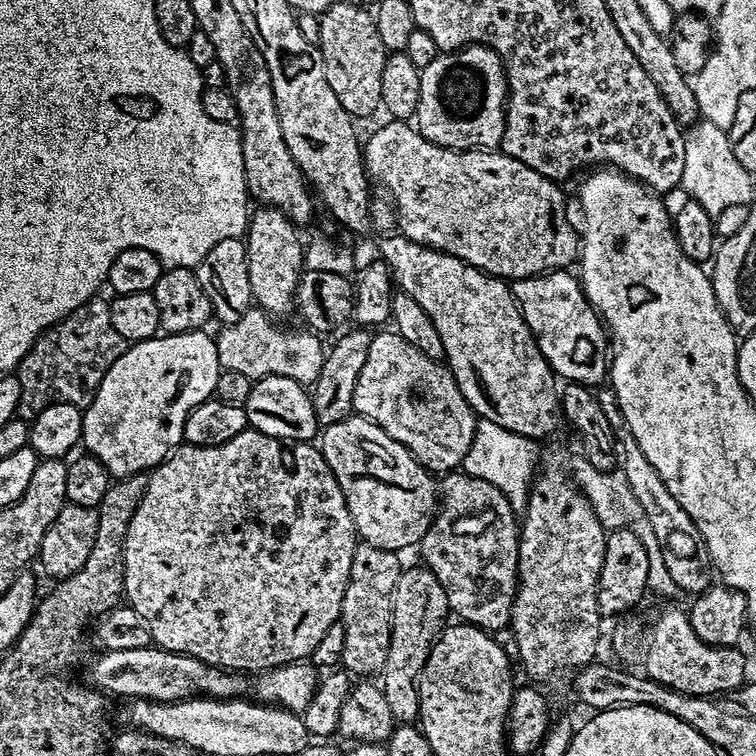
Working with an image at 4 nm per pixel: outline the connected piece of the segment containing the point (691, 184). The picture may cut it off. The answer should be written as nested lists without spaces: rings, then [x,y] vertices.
[[[702,118],[685,131],[684,149],[686,155],[680,179],[681,189],[687,197],[705,207],[712,217],[718,216],[727,206],[748,205],[753,201],[753,175],[735,157],[727,131]]]

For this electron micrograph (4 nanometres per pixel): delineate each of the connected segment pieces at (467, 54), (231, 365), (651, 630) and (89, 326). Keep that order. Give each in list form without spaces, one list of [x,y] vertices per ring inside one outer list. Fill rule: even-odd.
[[[470,44],[454,52],[441,51],[440,56],[421,71],[420,81],[422,94],[418,98],[414,124],[430,142],[441,144],[443,148],[461,150],[499,149],[504,133],[504,110],[508,103],[508,79],[504,77],[504,63],[493,48],[487,48],[484,44]]]
[[[253,306],[238,322],[223,325],[214,336],[221,369],[238,370],[238,374],[246,374],[254,382],[267,376],[285,376],[305,386],[315,384],[322,374],[326,351],[325,345],[320,345],[321,337],[311,330],[287,332],[276,324],[279,323],[267,312]]]
[[[683,607],[666,609],[656,624],[648,624],[645,628],[640,620],[628,620],[618,625],[612,636],[612,648],[616,651],[615,659],[623,667],[691,696],[716,698],[719,692],[735,693],[750,676],[748,660],[739,652],[741,649],[736,646],[719,648],[702,642],[702,638],[694,634],[694,626],[690,626]]]
[[[100,299],[87,300],[85,304],[78,306],[78,310],[62,317],[52,327],[45,328],[32,344],[32,349],[21,358],[20,366],[14,372],[16,381],[20,383],[20,397],[16,407],[16,416],[19,419],[31,422],[39,412],[46,410],[46,406],[51,404],[87,406],[92,401],[102,378],[106,378],[106,370],[110,370],[110,366],[118,362],[126,347],[122,334],[118,334],[118,330],[114,330],[113,324],[110,323],[109,301]]]

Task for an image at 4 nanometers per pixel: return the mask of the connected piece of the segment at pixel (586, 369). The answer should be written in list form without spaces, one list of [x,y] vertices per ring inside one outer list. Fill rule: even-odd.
[[[557,270],[542,276],[527,276],[511,285],[516,305],[536,339],[538,350],[557,377],[573,384],[600,386],[610,372],[610,336],[596,309],[580,289],[571,271]]]

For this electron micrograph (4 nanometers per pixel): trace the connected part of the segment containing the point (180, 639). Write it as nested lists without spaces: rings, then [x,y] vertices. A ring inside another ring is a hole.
[[[251,426],[245,428],[242,434],[230,438],[230,442],[222,442],[222,446],[206,446],[203,448],[202,446],[194,446],[184,442],[168,459],[163,460],[157,468],[152,469],[146,486],[146,494],[142,494],[142,502],[138,502],[138,510],[134,510],[134,514],[130,518],[130,530],[126,534],[126,542],[124,543],[124,594],[126,604],[127,607],[138,610],[138,614],[142,614],[142,618],[148,623],[148,629],[152,635],[152,644],[157,648],[165,648],[167,652],[186,654],[187,656],[198,658],[210,666],[227,668],[233,672],[243,672],[245,674],[264,672],[267,668],[277,668],[283,664],[304,662],[311,657],[314,646],[318,646],[318,641],[326,635],[326,630],[330,630],[330,626],[334,626],[339,621],[342,598],[346,594],[346,586],[350,578],[350,562],[354,562],[354,550],[357,543],[356,527],[350,518],[350,510],[346,506],[346,498],[342,494],[342,486],[338,486],[338,478],[334,478],[326,458],[315,443],[296,442],[291,446],[285,447],[281,441],[270,438]]]

